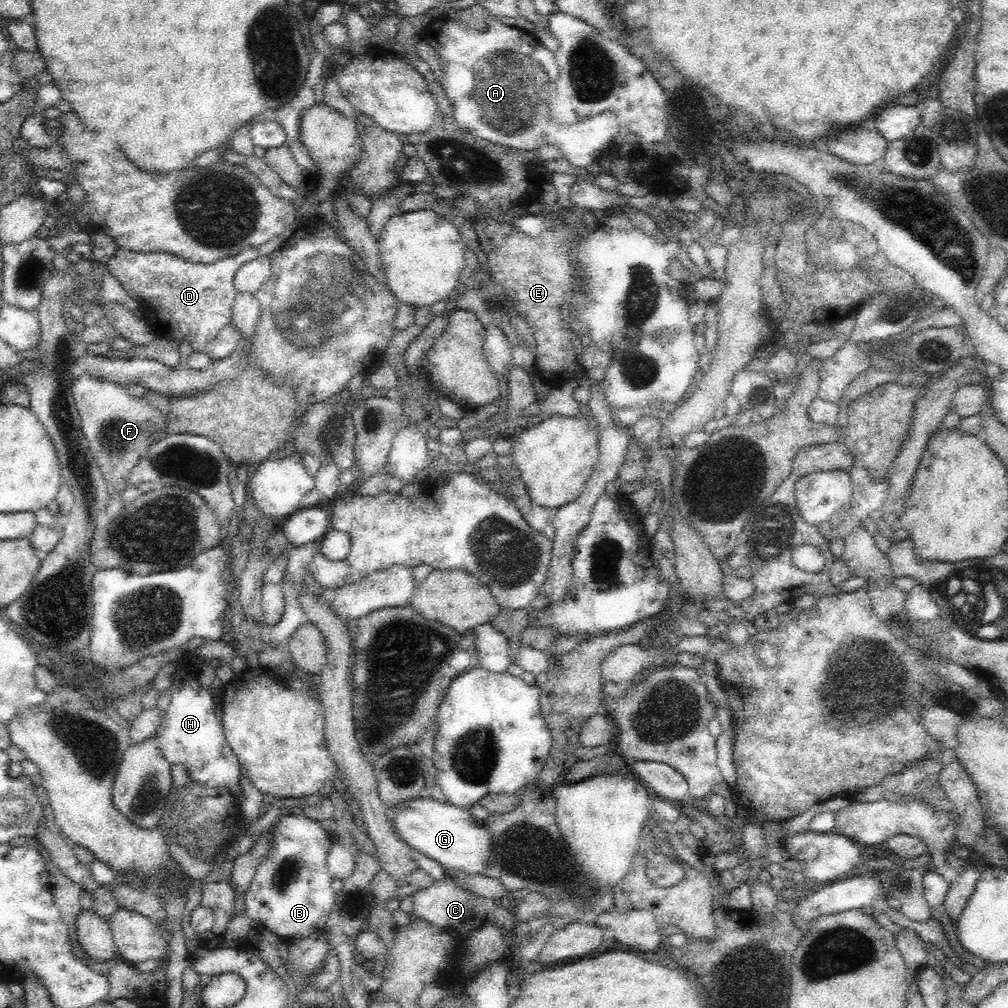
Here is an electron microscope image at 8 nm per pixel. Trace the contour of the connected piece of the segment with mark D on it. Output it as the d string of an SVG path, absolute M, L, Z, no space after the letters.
M118 247L116 254L105 266L132 299L140 304L142 316L156 337L172 339L178 343L188 342L194 352L208 354L220 330L231 323L231 311L238 296L234 287L236 272L255 258L258 258L258 251L254 247L244 248L244 251L212 264L195 264L168 252L134 252Z

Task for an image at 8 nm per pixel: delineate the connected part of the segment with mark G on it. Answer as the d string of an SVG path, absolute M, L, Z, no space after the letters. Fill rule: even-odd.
M430 796L409 800L406 804L400 805L400 808L390 813L396 833L408 846L416 850L417 854L423 854L436 860L445 870L458 870L470 875L483 875L484 871L491 865L493 857L492 839L488 826L482 822L476 822L470 814L468 808L459 808L459 806L434 800Z

